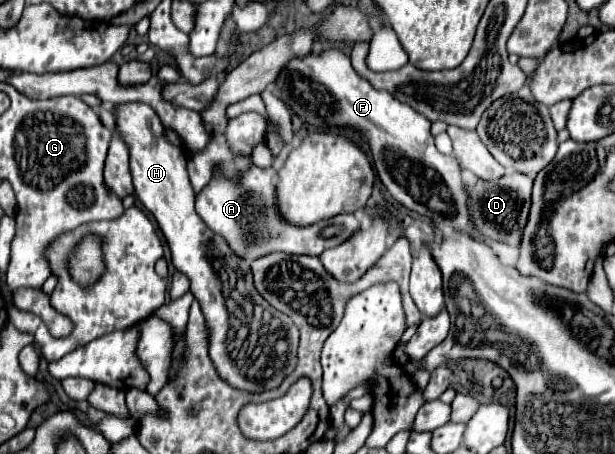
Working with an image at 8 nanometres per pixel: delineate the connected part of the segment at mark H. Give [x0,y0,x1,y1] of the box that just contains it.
[117,102,299,392]

